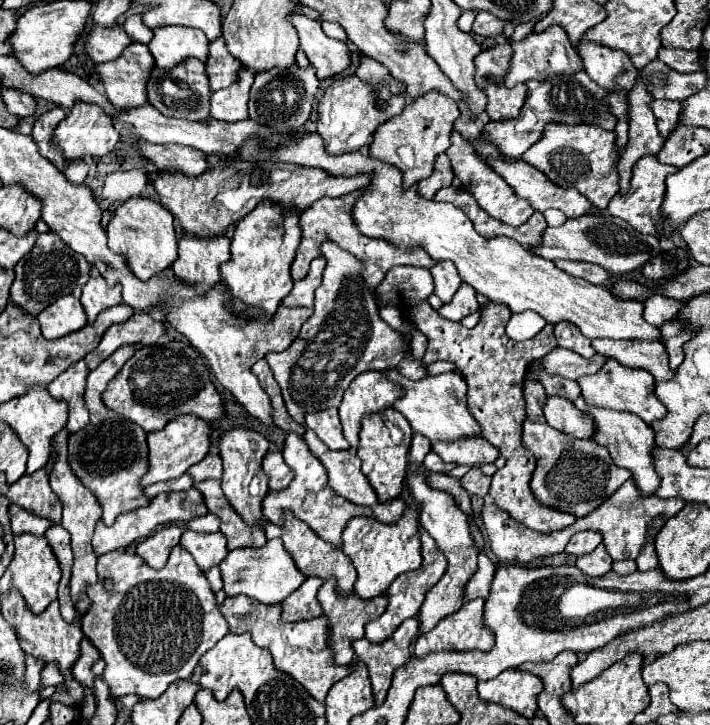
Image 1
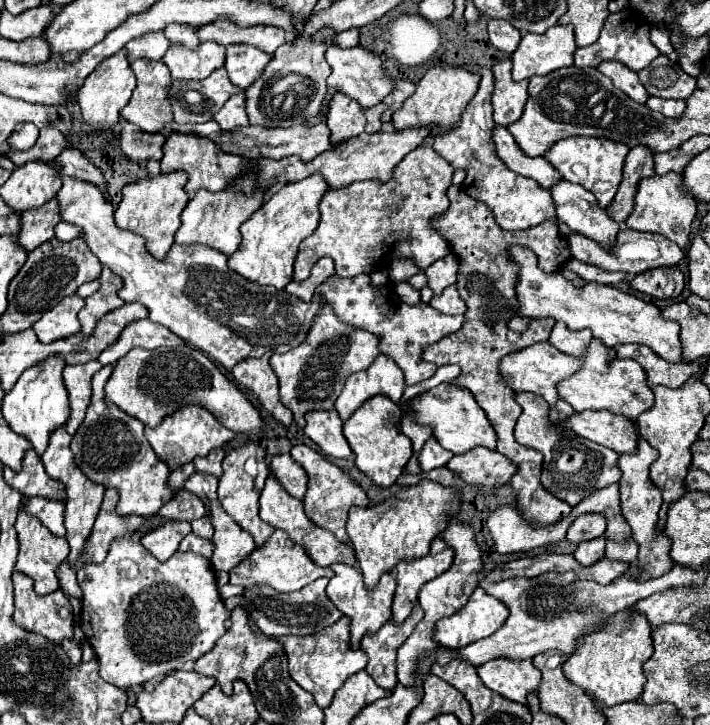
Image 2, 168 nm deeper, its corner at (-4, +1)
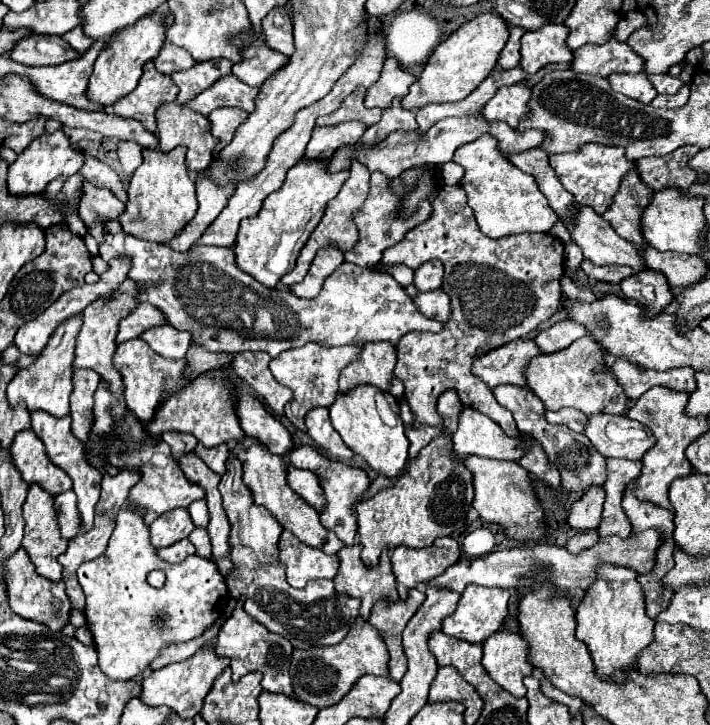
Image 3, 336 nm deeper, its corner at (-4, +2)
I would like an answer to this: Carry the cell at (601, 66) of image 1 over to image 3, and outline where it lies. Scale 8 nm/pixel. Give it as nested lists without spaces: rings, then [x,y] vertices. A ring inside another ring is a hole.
[[[641,72],[639,74],[613,74],[609,76],[609,84],[615,92],[621,92],[643,104],[649,104],[657,96],[655,88],[647,80],[647,76]]]

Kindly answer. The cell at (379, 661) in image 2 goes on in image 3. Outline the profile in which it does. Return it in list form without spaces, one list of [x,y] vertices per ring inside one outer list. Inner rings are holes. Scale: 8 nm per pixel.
[[[413,588],[407,600],[397,600],[393,604],[389,604],[387,600],[381,600],[381,604],[373,606],[373,612],[369,616],[371,626],[377,628],[377,632],[387,644],[387,650],[391,656],[389,672],[391,672],[391,680],[395,682],[399,682],[407,672],[407,656],[403,654],[401,632],[411,620],[411,616],[417,612],[417,608],[423,604],[423,600],[425,600],[425,592]]]

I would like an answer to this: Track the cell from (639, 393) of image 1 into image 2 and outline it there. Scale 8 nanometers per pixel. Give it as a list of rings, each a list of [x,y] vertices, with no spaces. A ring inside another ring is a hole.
[[[593,339],[587,351],[587,357],[585,357],[585,365],[575,375],[571,375],[569,379],[557,385],[559,397],[569,401],[577,413],[587,411],[587,409],[595,409],[595,411],[607,409],[611,413],[637,421],[637,417],[645,413],[647,409],[651,409],[655,401],[653,391],[647,385],[645,371],[641,369],[637,361],[617,359],[617,357],[611,357],[609,353],[615,353],[615,351],[605,347],[599,339]]]

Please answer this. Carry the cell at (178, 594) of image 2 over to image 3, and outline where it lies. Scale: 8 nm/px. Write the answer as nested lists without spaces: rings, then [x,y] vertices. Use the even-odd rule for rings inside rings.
[[[123,508],[117,514],[117,526],[109,540],[107,550],[85,564],[79,566],[77,578],[87,596],[85,616],[87,626],[93,634],[95,648],[99,654],[99,666],[111,680],[133,680],[145,670],[149,670],[151,660],[167,646],[175,642],[189,642],[201,636],[213,622],[219,618],[225,602],[229,600],[225,578],[219,574],[213,560],[201,558],[197,554],[185,558],[181,564],[167,564],[157,558],[155,548],[149,540],[149,526],[145,524],[141,512]],[[151,570],[163,570],[167,574],[167,582],[163,588],[153,588],[147,584],[147,574]]]

